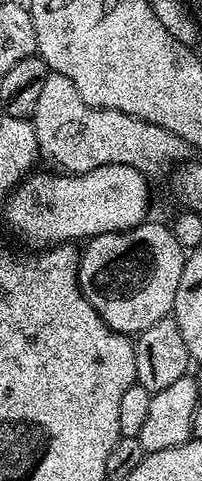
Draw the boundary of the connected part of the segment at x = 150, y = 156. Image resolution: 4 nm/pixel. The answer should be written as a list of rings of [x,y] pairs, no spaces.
[[[49,72],[30,120],[41,154],[45,158],[53,157],[61,165],[59,168],[69,174],[85,173],[103,165],[129,165],[142,174],[153,175],[152,173],[162,172],[167,161],[179,162],[181,160],[179,157],[186,151],[186,144],[181,137],[175,137],[173,133],[154,123],[146,123],[122,111],[90,107],[78,95],[78,91],[74,91],[74,83],[70,83],[66,75],[58,75],[54,72]]]

